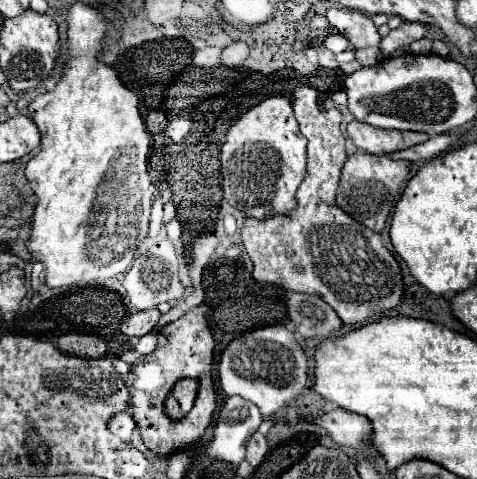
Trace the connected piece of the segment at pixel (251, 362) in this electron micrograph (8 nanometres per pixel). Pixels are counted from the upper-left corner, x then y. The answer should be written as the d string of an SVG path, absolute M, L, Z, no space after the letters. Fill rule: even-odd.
M275 324L267 328L251 330L235 340L221 354L219 382L227 396L241 396L251 400L263 414L263 418L277 416L287 408L307 384L307 358L285 326Z

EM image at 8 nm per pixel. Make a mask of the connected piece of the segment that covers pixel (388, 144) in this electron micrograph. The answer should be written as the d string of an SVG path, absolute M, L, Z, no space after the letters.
M349 122L347 124L347 136L353 140L353 144L369 154L389 154L397 150L411 148L415 144L421 144L429 140L425 132L401 132L401 130L383 130L375 126L367 126L363 122Z

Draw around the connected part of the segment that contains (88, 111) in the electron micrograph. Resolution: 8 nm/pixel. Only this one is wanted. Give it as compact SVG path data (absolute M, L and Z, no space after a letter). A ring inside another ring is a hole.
M77 2L73 4L69 10L67 10L67 36L69 36L69 62L65 66L65 72L63 72L63 78L57 82L57 86L51 90L51 92L45 92L41 96L37 96L31 104L29 104L29 114L31 118L35 120L39 132L41 132L41 150L39 154L35 154L29 162L27 162L27 168L25 168L25 176L27 176L27 182L33 190L33 194L37 196L37 204L35 204L35 210L33 210L33 218L31 218L31 234L29 234L29 240L27 240L27 250L31 252L31 258L35 262L43 262L45 266L45 284L49 288L61 288L61 286L93 286L97 284L97 264L117 264L119 270L127 270L131 264L135 264L135 260L157 260L161 258L161 242L163 246L169 244L169 246L175 246L175 230L171 232L169 226L161 226L161 214L163 210L155 210L155 194L157 194L157 188L153 186L151 182L151 176L149 176L149 170L147 170L147 161L149 157L149 152L151 152L151 136L145 128L145 122L139 114L139 96L129 90L117 76L117 72L105 64L99 62L97 54L101 50L101 40L103 40L103 34L105 34L105 18Z

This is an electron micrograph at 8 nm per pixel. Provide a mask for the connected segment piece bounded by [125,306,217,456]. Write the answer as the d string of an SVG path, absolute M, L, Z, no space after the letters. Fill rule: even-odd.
M199 306L189 310L183 318L167 324L159 332L159 344L155 352L133 364L133 378L125 382L127 390L131 390L133 396L133 420L141 432L141 440L157 456L171 456L199 442L217 408L217 396L211 380L215 340L207 324L207 312L207 306ZM181 378L195 378L199 382L195 404L183 420L179 420L177 424L165 424L165 398L173 384Z

